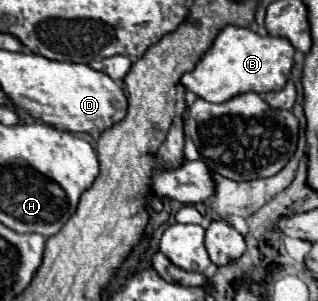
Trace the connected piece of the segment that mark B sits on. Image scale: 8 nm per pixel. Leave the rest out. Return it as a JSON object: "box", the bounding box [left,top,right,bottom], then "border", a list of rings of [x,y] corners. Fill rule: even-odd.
{"box":[181,25,295,103],"border":[[[227,25],[193,71],[181,77],[181,85],[209,103],[225,103],[241,93],[267,93],[279,91],[289,77],[293,67],[295,49],[287,39],[281,37],[261,37],[259,33],[235,25]]]}

